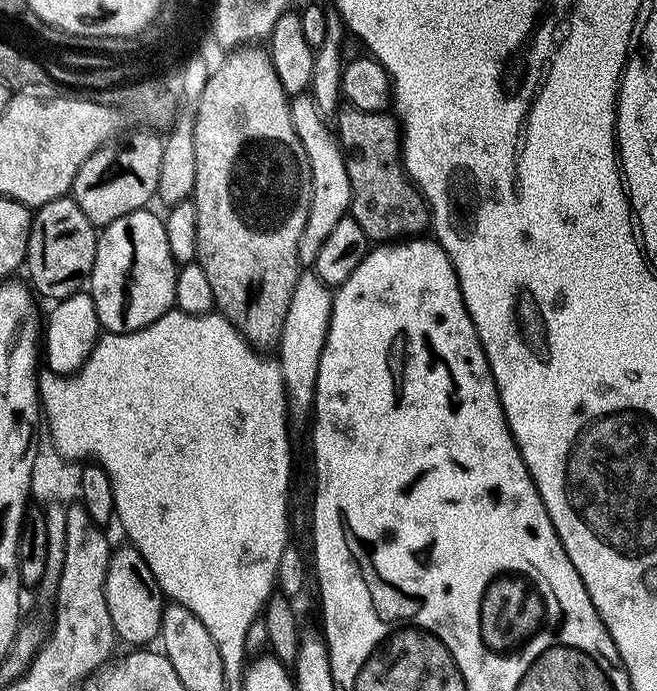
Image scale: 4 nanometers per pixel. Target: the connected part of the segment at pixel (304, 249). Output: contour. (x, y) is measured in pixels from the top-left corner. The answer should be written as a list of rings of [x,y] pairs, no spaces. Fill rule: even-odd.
[[[301,94],[291,97],[292,109],[290,118],[294,122],[294,130],[298,130],[298,138],[302,138],[302,146],[306,146],[306,158],[310,162],[310,174],[312,175],[312,197],[310,198],[310,214],[306,218],[306,230],[302,230],[302,238],[298,242],[298,254],[301,265],[315,265],[318,250],[322,250],[322,242],[326,242],[326,234],[334,230],[334,225],[349,215],[348,207],[352,191],[350,190],[350,178],[346,174],[344,154],[340,150],[340,141],[335,131],[328,128],[322,119],[311,95]]]

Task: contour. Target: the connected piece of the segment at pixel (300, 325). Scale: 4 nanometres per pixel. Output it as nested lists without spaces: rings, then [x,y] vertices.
[[[301,271],[299,280],[295,283],[293,297],[290,298],[289,309],[283,322],[282,338],[276,350],[284,393],[287,396],[289,419],[295,423],[304,419],[307,421],[315,407],[317,372],[321,352],[328,337],[332,298],[331,289],[317,278],[315,271]]]

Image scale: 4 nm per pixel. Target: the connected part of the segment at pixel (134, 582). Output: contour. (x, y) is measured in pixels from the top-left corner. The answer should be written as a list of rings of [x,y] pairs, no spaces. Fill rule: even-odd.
[[[123,546],[111,553],[108,558],[106,574],[106,610],[110,610],[110,622],[114,622],[117,641],[128,643],[128,646],[148,646],[157,639],[162,626],[162,614],[166,597],[161,592],[154,574],[150,574],[150,566],[146,566],[146,558],[138,554],[131,546]]]

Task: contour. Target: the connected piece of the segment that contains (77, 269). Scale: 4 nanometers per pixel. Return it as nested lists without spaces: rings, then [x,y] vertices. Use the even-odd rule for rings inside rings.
[[[71,195],[59,196],[57,200],[35,209],[32,212],[26,261],[31,287],[41,297],[44,295],[48,302],[65,300],[70,294],[81,291],[92,279],[97,235],[97,225],[82,214],[78,202]]]

